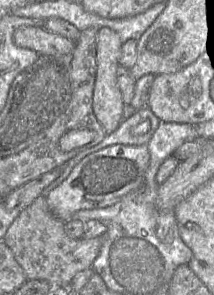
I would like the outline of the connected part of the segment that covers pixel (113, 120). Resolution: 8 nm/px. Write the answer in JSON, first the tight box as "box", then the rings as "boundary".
{"box":[93,27,125,134],"boundary":[[[107,27],[98,30],[93,110],[106,134],[114,132],[123,121],[125,103],[117,82],[122,45],[120,36],[114,30]]]}

